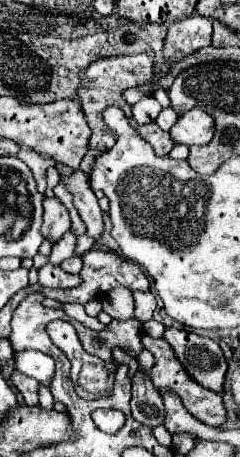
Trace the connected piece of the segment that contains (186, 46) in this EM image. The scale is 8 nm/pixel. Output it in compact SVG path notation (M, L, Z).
M190 16L186 20L174 22L168 26L168 34L164 40L164 56L166 60L180 60L202 46L210 46L212 36L212 20L206 16Z

